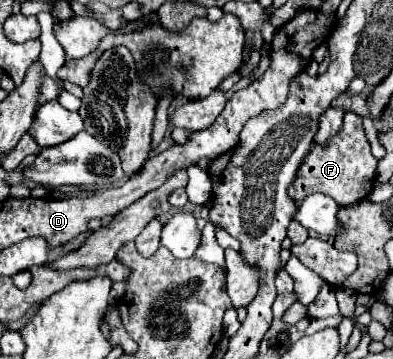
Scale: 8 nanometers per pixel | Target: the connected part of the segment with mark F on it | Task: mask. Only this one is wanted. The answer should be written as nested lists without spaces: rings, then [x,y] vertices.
[[[347,112],[343,120],[345,122],[341,130],[337,132],[337,136],[329,138],[329,144],[325,146],[313,144],[311,152],[303,158],[297,170],[297,178],[293,180],[293,186],[287,190],[289,198],[293,198],[295,202],[301,202],[309,194],[323,192],[331,196],[339,206],[349,206],[367,198],[369,192],[373,190],[377,160],[373,158],[371,146],[365,138],[363,120],[355,112]]]

